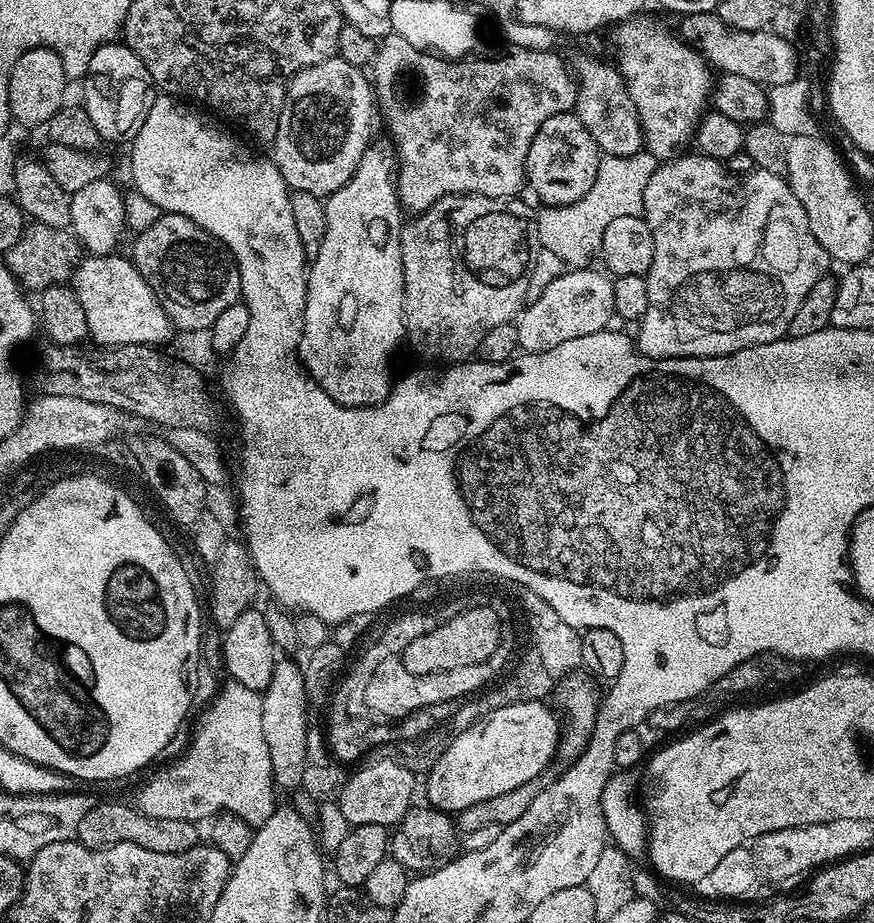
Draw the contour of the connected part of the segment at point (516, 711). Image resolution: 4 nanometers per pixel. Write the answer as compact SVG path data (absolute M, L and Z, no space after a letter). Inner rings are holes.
M531 700L530 702L518 702L514 706L502 706L498 710L494 710L490 715L482 717L474 726L470 726L464 732L457 732L451 738L452 741L447 741L444 753L434 762L432 769L426 773L426 780L428 780L428 800L427 803L433 808L439 808L441 812L449 814L459 814L462 810L466 810L470 806L474 806L478 802L486 802L486 798L498 798L498 794L506 794L510 790L514 790L523 784L531 784L539 781L540 775L544 772L544 767L551 762L552 756L557 755L560 746L560 729L562 727L561 721L558 719L557 713L551 707L547 708L547 703L539 700Z

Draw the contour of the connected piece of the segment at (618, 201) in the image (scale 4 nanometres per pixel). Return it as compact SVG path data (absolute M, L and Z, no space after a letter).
M646 150L629 156L601 155L598 178L594 178L594 186L590 186L590 190L586 190L586 194L582 194L582 198L569 204L544 206L541 207L541 212L535 213L542 247L550 250L551 253L558 254L569 269L589 267L593 263L592 256L594 260L594 257L599 253L602 234L606 230L606 226L610 226L610 222L614 222L614 218L643 216L646 182L650 182L650 174L654 174L657 163L657 160Z

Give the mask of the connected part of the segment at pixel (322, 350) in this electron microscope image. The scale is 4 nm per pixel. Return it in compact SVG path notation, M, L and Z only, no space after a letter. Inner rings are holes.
M369 143L354 174L338 191L324 200L328 215L328 233L322 238L320 255L310 261L304 307L304 337L300 339L299 357L304 371L342 406L365 408L382 404L394 383L392 351L405 339L404 271L400 249L402 209L396 193L396 153L387 143Z

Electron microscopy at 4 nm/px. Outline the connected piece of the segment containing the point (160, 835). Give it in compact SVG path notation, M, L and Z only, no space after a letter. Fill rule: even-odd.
M108 800L105 804L93 803L90 810L80 818L75 839L87 848L109 848L112 844L130 842L134 846L142 846L146 850L154 850L158 854L178 854L201 843L202 836L191 820L178 818L150 818L139 807L128 804L115 804Z

